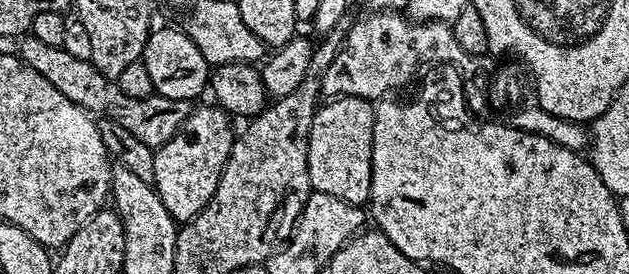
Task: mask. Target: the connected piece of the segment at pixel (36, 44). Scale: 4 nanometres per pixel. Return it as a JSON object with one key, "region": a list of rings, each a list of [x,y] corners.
{"region":[[[27,35],[18,42],[18,56],[22,57],[25,64],[33,67],[39,75],[45,75],[65,99],[73,99],[81,108],[87,110],[92,115],[108,117],[110,121],[121,123],[133,139],[145,143],[145,147],[150,149],[160,149],[173,135],[179,133],[179,128],[189,119],[193,105],[185,99],[165,99],[158,95],[152,95],[145,99],[133,99],[133,95],[125,95],[121,91],[118,81],[110,81],[97,67],[93,67],[90,61],[76,59],[74,55],[69,55],[62,45],[49,47],[41,43],[41,39]]]}

